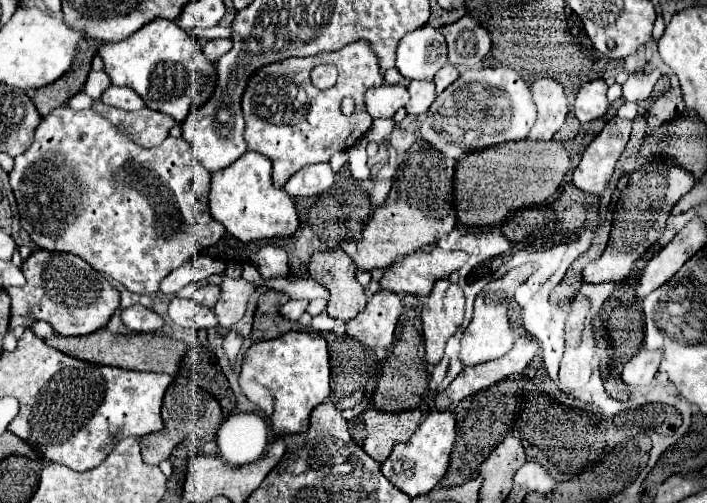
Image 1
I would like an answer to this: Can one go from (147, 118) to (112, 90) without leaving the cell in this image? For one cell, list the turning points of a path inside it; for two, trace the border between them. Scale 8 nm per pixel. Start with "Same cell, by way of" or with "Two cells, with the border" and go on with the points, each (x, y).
Two cells, with the border (100, 99), (111, 107), (118, 107), (119, 109), (125, 109), (125, 111), (138, 111), (146, 106)

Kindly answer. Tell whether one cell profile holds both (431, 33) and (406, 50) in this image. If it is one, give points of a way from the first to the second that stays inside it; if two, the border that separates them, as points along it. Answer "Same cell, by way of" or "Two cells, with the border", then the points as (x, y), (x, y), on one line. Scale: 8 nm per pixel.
Same cell, by way of (409, 55)

